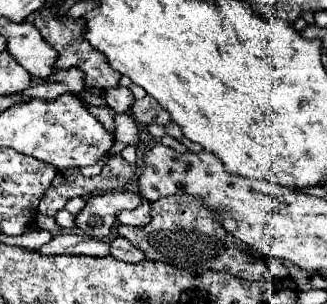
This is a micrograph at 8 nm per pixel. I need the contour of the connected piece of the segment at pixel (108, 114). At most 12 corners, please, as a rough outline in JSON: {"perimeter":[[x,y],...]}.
{"perimeter":[[80,94],[74,95],[86,103],[86,107],[108,129],[115,131],[116,112],[108,106],[95,107]]}

